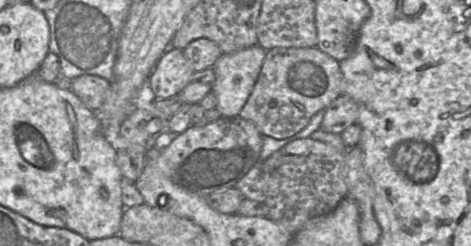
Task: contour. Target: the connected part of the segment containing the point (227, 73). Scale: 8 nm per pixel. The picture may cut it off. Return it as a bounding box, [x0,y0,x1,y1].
[211,44,267,118]

